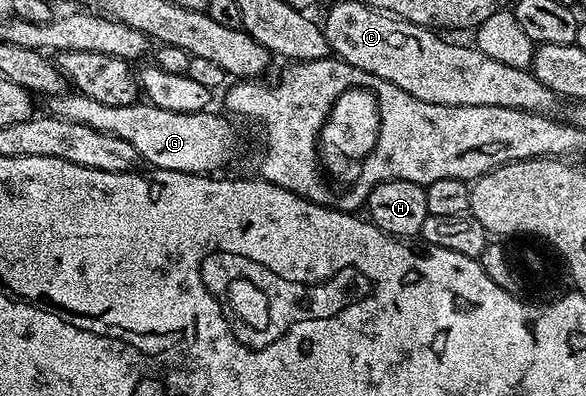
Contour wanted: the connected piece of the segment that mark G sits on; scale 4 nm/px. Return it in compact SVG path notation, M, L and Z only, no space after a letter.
M75 91L54 95L50 104L53 117L61 117L70 123L86 123L88 127L94 127L94 131L126 139L126 143L134 147L137 158L141 162L149 161L147 164L154 169L212 175L223 170L220 168L236 153L236 129L223 112L166 111L166 107L143 100L126 107L106 107L106 103L98 103Z

